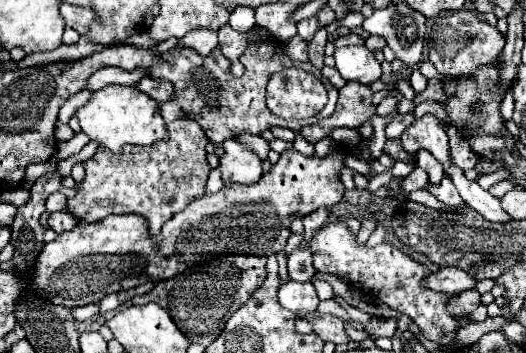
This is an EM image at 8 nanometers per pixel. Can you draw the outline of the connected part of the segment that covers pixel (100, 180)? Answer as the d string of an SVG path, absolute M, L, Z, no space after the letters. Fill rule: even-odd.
M178 119L168 123L168 141L158 141L150 147L124 147L114 155L106 147L98 147L94 157L84 163L86 177L76 185L76 195L66 201L66 211L80 221L94 223L108 215L136 213L146 217L148 233L158 235L160 227L182 211L192 199L204 195L208 181L206 161L206 135L196 121Z

